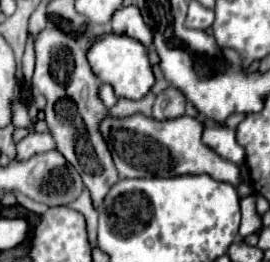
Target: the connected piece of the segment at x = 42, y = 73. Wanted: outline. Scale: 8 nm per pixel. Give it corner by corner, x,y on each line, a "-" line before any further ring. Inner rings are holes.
45,27
35,37
35,59
37,63
33,73
33,87
47,97
45,121
57,143
57,151
79,171
85,189
91,193
93,205
99,207
107,191
119,181
111,153
99,133
99,121
107,113
97,97
101,81
97,81
89,67
87,51
83,51
73,37
65,35
57,27

